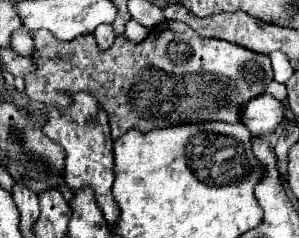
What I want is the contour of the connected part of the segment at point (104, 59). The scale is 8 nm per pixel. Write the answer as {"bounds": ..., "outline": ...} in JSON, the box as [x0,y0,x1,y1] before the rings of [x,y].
{"bounds":[24,21,272,139],"outline":[[[164,21],[156,25],[142,43],[134,43],[120,35],[108,51],[100,51],[92,35],[80,35],[72,41],[60,43],[58,39],[52,39],[48,31],[38,29],[32,31],[30,37],[34,41],[34,73],[24,77],[24,93],[30,99],[64,107],[70,103],[70,99],[66,97],[68,91],[88,91],[108,113],[112,139],[118,139],[126,129],[132,127],[140,131],[150,131],[156,127],[184,125],[196,121],[240,123],[240,107],[248,103],[248,99],[264,93],[266,85],[272,81],[272,65],[268,55],[256,55],[254,51],[222,39],[204,39],[182,21]]]}

